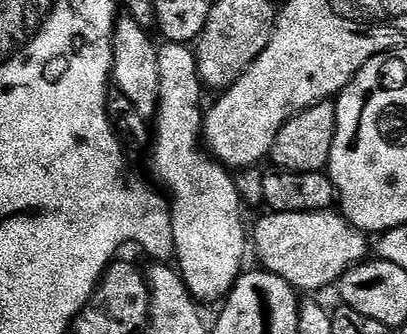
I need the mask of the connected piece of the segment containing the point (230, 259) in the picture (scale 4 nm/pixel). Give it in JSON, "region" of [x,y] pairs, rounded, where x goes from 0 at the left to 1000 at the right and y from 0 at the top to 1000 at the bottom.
{"region":[[[413,126],[398,132],[393,144],[388,144],[386,162],[391,165],[391,296],[386,299],[386,347],[371,374],[371,449],[376,446],[376,518],[408,554],[410,563],[415,563],[415,578],[425,587],[425,614],[420,602],[420,635],[425,641],[425,701],[430,704],[430,793],[445,820],[445,832],[455,841],[455,856],[464,862],[464,880],[474,886],[477,901],[486,907],[501,907],[501,901],[533,901],[531,907],[543,907],[560,889],[582,832],[592,826],[597,808],[604,802],[602,746],[607,757],[617,722],[607,707],[607,674],[602,686],[602,662],[592,653],[597,605],[590,578],[582,569],[575,521],[555,506],[541,482],[516,467],[516,461],[499,443],[499,314],[494,326],[494,278],[499,281],[499,257],[494,249],[494,228],[484,219],[482,156],[477,156],[462,132]]]}

